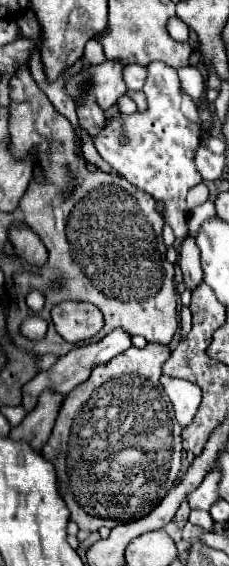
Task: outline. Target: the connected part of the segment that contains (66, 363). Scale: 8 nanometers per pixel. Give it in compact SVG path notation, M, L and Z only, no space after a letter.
M113 330L111 334L107 334L105 338L101 338L99 342L93 342L93 344L81 346L81 348L77 348L77 350L71 350L69 354L61 356L59 362L57 362L53 368L39 372L31 382L27 382L27 384L23 386L23 408L25 408L25 410L33 410L35 404L37 404L37 396L39 396L43 390L47 390L47 388L59 390L61 394L69 394L75 386L79 386L81 382L85 382L85 380L91 376L91 370L93 370L93 368L97 368L99 364L107 364L113 356L121 354L121 352L127 350L129 346L131 346L131 336L127 336L127 332L123 332L123 330Z

